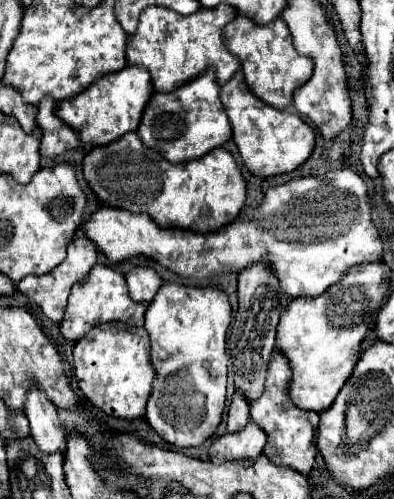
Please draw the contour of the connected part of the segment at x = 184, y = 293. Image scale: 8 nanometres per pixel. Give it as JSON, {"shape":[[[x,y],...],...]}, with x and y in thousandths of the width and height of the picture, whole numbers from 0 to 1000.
{"shape":[[[373,533],[338,537],[322,549],[322,569],[332,601],[378,609],[393,597],[368,625],[368,661],[383,677],[383,721],[398,745],[368,838],[419,886],[449,898],[505,894],[551,862],[566,838],[581,721],[571,685],[586,649],[581,597],[546,577],[414,569],[404,549]]]}

